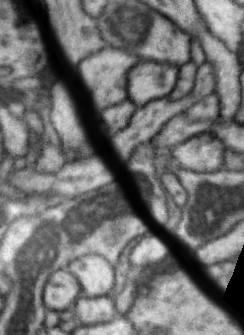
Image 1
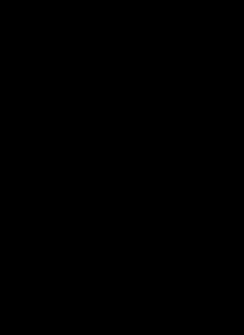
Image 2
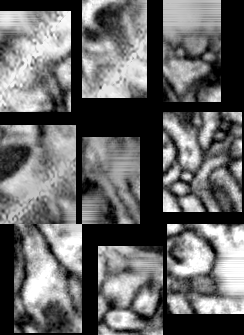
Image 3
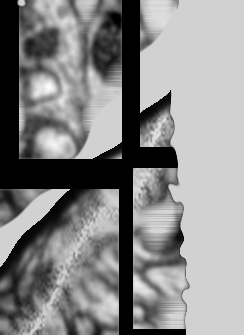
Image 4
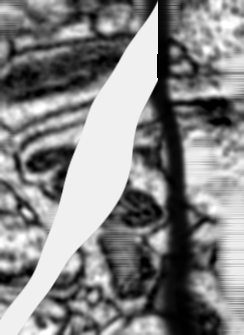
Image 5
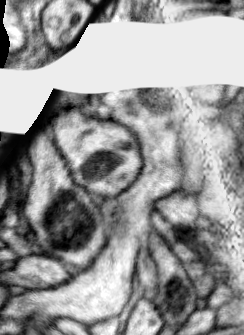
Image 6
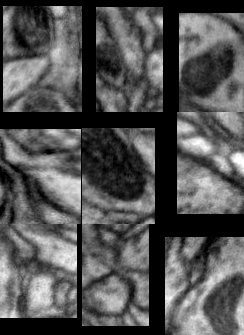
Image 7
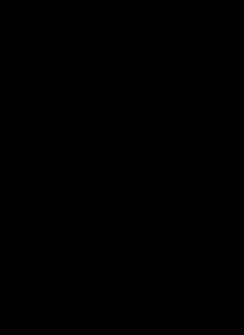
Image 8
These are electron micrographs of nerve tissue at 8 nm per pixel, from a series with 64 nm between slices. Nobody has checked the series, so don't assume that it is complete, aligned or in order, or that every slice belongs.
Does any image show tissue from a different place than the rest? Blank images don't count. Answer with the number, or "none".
5

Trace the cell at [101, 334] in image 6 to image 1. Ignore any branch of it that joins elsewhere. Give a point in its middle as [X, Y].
[95, 276]

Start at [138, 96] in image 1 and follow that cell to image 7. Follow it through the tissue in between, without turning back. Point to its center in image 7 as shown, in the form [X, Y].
[112, 294]

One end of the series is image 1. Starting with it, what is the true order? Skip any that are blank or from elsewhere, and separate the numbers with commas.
1, 7, 3, 4, 6

